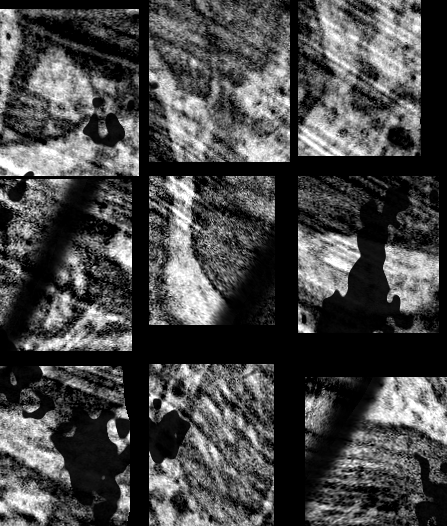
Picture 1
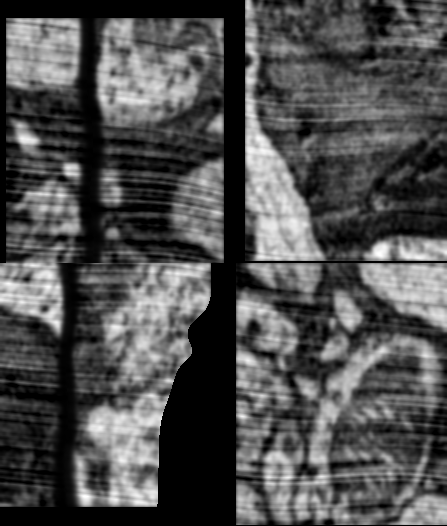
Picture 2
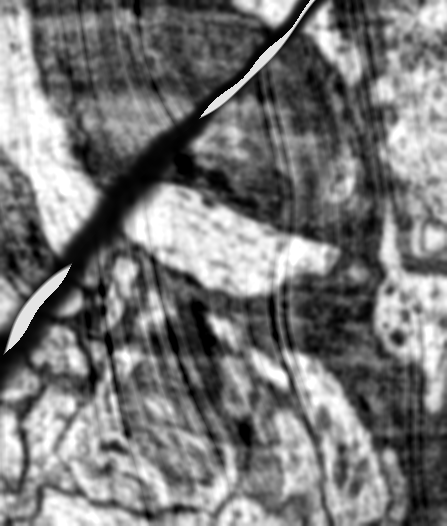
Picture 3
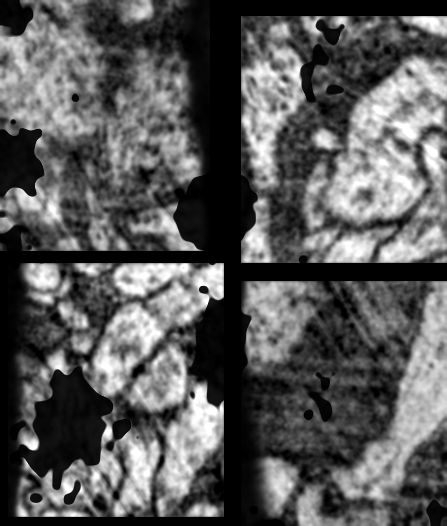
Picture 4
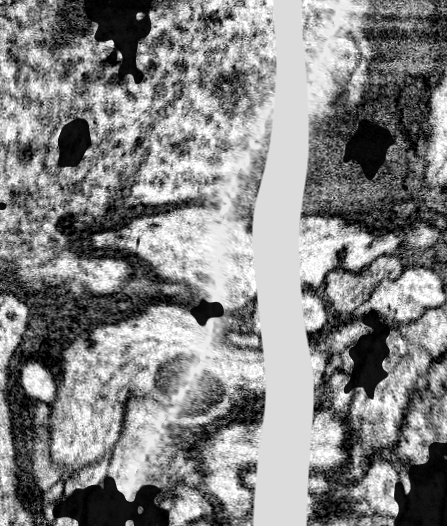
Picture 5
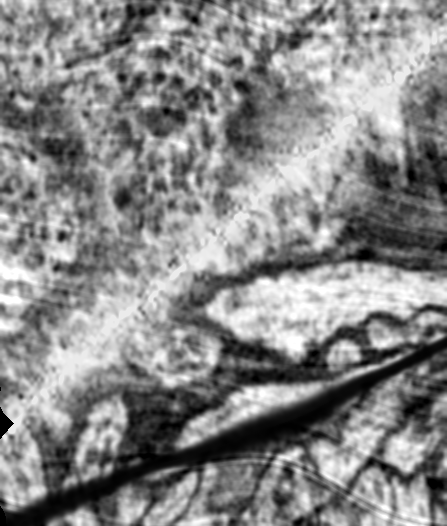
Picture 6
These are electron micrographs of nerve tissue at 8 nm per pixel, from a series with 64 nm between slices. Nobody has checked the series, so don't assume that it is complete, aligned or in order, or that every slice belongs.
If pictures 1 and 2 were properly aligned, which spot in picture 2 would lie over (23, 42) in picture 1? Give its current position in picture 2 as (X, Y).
(16, 145)

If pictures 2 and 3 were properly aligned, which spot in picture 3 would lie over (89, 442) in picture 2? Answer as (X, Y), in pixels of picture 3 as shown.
(395, 160)

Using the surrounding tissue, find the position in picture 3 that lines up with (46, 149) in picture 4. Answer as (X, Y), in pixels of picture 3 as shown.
(413, 192)

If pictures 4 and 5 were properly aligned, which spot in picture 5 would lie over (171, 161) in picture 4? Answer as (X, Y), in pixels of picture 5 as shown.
(127, 174)

